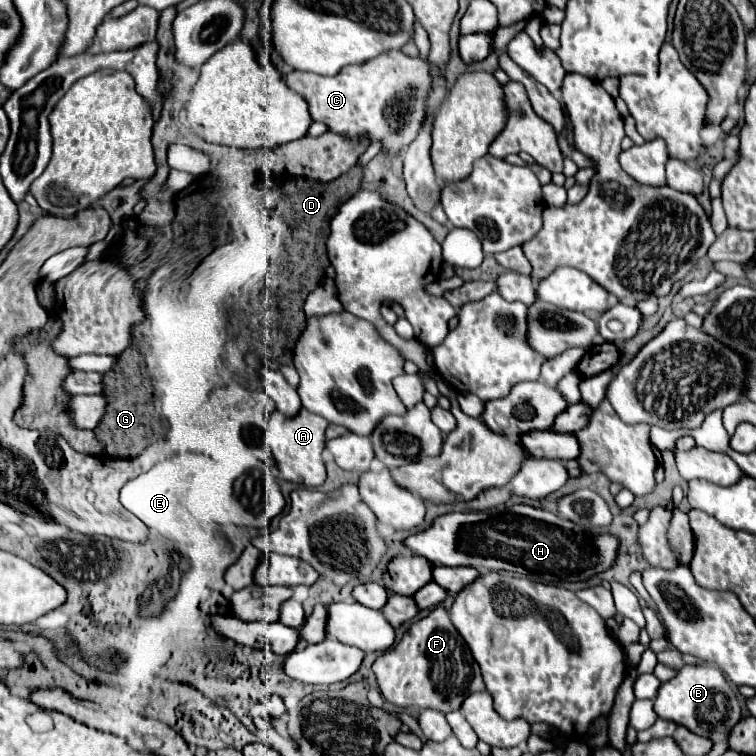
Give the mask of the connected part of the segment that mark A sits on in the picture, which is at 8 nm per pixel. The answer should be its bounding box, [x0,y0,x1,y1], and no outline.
[265,408,327,486]

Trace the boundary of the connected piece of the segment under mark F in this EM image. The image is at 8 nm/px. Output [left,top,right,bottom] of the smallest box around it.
[373,606,485,712]

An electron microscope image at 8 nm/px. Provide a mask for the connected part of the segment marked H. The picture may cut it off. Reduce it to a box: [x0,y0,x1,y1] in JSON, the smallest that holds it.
[403,504,617,584]

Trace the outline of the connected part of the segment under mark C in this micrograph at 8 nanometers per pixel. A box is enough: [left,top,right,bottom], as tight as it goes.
[283,50,433,158]

